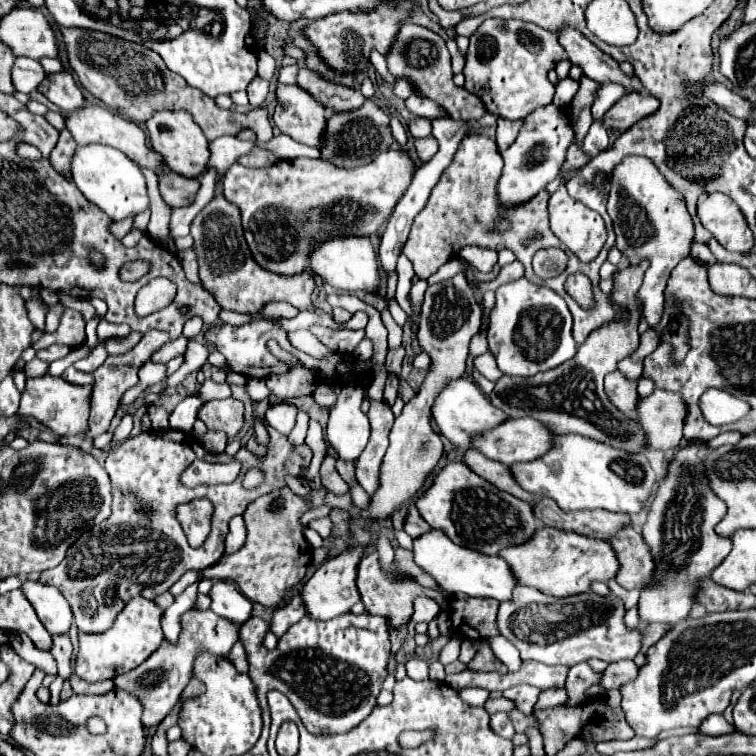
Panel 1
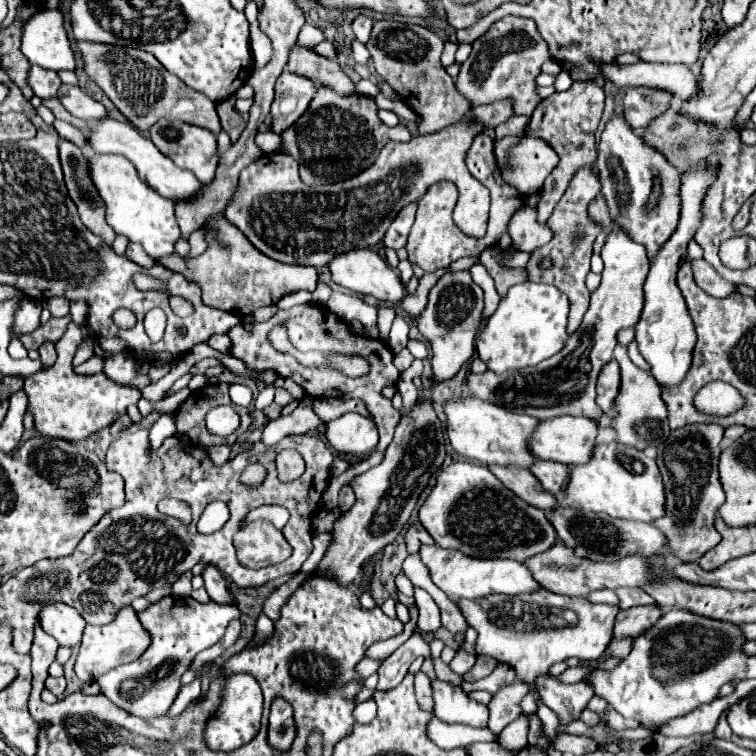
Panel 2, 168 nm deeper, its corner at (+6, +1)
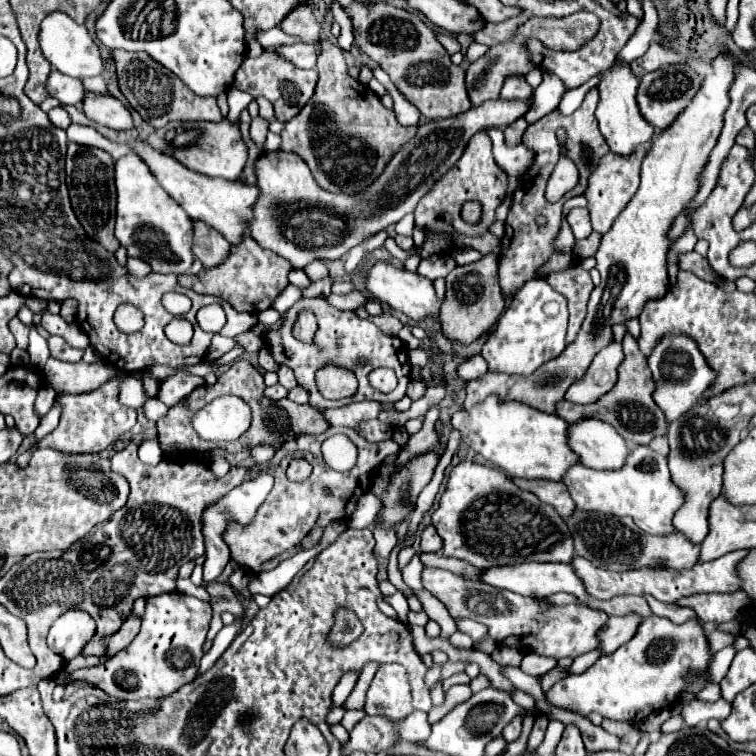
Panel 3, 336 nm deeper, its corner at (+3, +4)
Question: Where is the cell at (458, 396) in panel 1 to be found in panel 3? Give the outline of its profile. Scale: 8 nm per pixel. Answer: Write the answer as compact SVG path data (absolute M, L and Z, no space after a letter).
M489 396L473 410L455 412L453 428L463 434L465 444L513 478L563 480L567 468L579 464L579 456L569 448L567 420L519 402L501 402L497 396Z

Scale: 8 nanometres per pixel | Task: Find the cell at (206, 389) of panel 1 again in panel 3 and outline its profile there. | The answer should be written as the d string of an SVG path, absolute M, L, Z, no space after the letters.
M131 374L123 376L123 384L121 384L121 390L119 390L119 400L135 410L139 410L143 406L143 402L147 400L145 398L145 392L143 392L143 382L133 378Z

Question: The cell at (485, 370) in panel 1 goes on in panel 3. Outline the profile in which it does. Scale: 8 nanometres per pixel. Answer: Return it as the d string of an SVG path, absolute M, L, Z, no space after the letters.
M481 356L465 358L465 360L461 360L461 364L457 366L457 374L459 374L465 382L483 376L487 370L489 370L489 368L487 368L487 362L485 362Z

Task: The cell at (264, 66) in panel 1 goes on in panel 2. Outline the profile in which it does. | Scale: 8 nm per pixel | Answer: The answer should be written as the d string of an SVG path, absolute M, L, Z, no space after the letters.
M284 69L276 81L276 97L270 109L272 131L282 135L282 131L292 127L292 123L296 123L296 119L308 109L312 95L316 95L314 81Z

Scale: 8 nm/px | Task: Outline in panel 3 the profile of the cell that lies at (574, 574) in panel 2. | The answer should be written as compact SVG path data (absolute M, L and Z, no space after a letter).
M747 550L743 552L731 552L727 556L721 556L719 560L711 560L711 562L697 562L691 570L671 570L671 568L639 568L639 570L629 570L629 572L609 572L603 568L593 566L589 560L585 558L575 558L571 564L577 572L577 576L583 580L589 596L599 598L599 600L611 600L613 596L627 596L627 594L635 594L635 596L645 596L651 594L653 598L657 598L659 602L675 602L683 596L691 596L691 594L701 594L701 592L735 592L739 590L741 582L737 578L737 562L741 558L747 556Z

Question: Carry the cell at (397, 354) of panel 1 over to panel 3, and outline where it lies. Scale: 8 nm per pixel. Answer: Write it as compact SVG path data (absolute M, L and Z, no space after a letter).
M421 348L419 350L409 350L409 360L411 360L413 366L421 366L421 368L431 366L431 354L427 354Z

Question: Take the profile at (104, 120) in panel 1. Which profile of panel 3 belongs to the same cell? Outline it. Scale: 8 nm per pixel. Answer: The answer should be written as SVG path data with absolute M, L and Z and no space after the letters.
M133 140L129 142L129 146L135 148L135 152L149 164L151 172L157 176L165 192L169 192L193 220L201 220L209 224L211 228L215 228L217 232L221 232L221 236L231 246L237 246L243 242L243 238L249 234L249 222L253 220L253 206L259 200L257 184L247 186L241 182L231 182L231 180L211 178L211 176L191 172L189 168L179 164L175 158L165 156L163 152L157 152L151 146L143 144L143 140Z

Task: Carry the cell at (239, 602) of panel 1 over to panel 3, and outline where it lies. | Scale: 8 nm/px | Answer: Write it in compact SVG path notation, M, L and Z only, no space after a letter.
M261 474L259 478L255 480L247 480L245 484L237 486L235 490L231 490L223 500L211 504L205 508L203 512L203 536L205 536L205 554L207 554L207 560L205 560L205 568L203 568L203 580L205 582L213 582L217 580L217 576L223 572L225 564L229 562L229 548L227 548L227 542L223 540L223 534L227 530L227 524L229 522L237 522L237 524L249 524L253 518L255 518L255 512L257 508L265 502L267 494L271 492L273 488L273 478L269 474Z

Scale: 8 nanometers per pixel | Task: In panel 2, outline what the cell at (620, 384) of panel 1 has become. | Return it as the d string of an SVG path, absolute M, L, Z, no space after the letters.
M612 359L600 371L598 387L596 387L596 393L598 393L596 403L608 413L610 409L614 409L614 399L616 399L618 391L620 391L620 369L618 369L618 363Z

